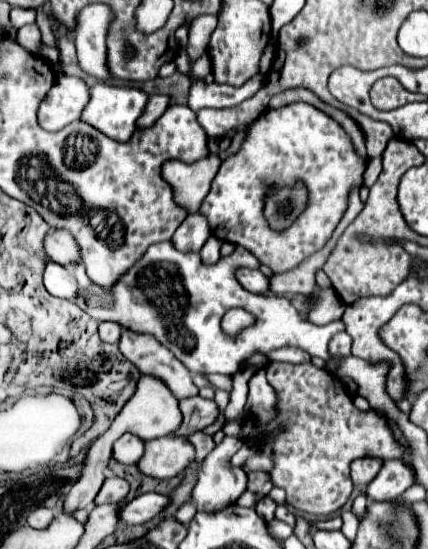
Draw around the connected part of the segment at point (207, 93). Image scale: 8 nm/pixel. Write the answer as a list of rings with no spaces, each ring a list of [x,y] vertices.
[[[257,73],[253,75],[247,83],[241,87],[231,87],[231,85],[205,85],[203,81],[191,83],[191,93],[189,93],[189,107],[197,113],[205,107],[209,109],[225,109],[225,107],[235,107],[255,95],[259,87],[263,85],[263,77]]]

